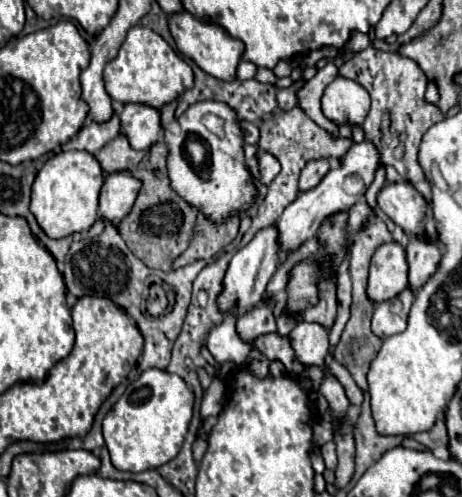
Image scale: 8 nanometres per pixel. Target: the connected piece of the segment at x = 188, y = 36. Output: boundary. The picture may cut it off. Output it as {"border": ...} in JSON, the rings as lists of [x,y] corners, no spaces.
{"border":[[[188,11],[170,15],[170,33],[176,41],[178,51],[192,59],[202,71],[208,71],[208,75],[216,75],[216,79],[236,79],[236,67],[244,53],[244,43],[238,39],[232,39],[222,27],[214,23],[202,23],[196,17],[192,17]]]}

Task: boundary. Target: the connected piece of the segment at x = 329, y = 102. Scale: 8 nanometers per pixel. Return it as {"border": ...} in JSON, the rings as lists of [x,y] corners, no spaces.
{"border":[[[336,77],[322,97],[322,113],[336,125],[362,125],[370,107],[370,95],[352,79]]]}

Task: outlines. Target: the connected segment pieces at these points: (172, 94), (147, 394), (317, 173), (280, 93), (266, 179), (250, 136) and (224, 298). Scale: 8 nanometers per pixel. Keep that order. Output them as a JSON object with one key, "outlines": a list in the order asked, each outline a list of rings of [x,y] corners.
{"outlines":[[[[132,27],[116,55],[104,67],[104,87],[106,93],[120,103],[142,103],[154,109],[160,109],[166,103],[172,103],[188,87],[192,87],[194,75],[190,65],[174,53],[174,49],[148,27]]],[[[162,369],[144,371],[134,383],[128,385],[120,401],[110,409],[102,423],[106,447],[114,467],[120,471],[138,473],[156,469],[174,459],[188,433],[192,407],[194,395],[184,379]]],[[[320,159],[320,161],[310,161],[300,175],[300,183],[298,189],[300,191],[308,191],[312,187],[316,187],[316,183],[320,183],[320,179],[330,171],[330,161],[328,159]]],[[[298,80],[292,86],[277,91],[277,103],[281,110],[290,110],[297,104],[296,93],[300,87],[305,85],[306,81]]],[[[264,153],[264,155],[258,157],[258,169],[260,169],[260,173],[262,173],[262,175],[260,175],[262,183],[264,183],[264,185],[270,185],[272,179],[280,173],[280,163],[278,163],[278,159],[276,159],[274,155]]],[[[242,121],[240,127],[242,127],[242,131],[244,131],[244,141],[250,143],[250,145],[256,145],[258,139],[260,139],[260,131],[258,131],[258,127],[252,125],[252,123],[248,123],[248,121]]],[[[270,225],[262,231],[258,231],[256,237],[232,257],[228,271],[224,275],[222,293],[216,297],[218,311],[226,315],[234,309],[244,313],[244,311],[250,311],[252,307],[256,307],[262,301],[266,285],[276,271],[276,261],[278,261],[278,231],[274,225]]]]}

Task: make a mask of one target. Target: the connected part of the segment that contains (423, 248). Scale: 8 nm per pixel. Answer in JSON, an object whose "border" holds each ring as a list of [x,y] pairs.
{"border":[[[418,237],[410,239],[410,245],[406,247],[406,259],[410,265],[408,285],[412,291],[420,291],[424,283],[436,273],[440,257],[442,253],[434,241],[422,241]]]}

